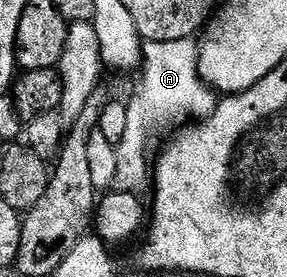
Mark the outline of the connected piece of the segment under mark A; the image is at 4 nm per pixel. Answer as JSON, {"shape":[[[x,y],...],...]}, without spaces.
{"shape":[[[195,38],[182,41],[150,41],[143,44],[140,84],[137,85],[132,99],[127,100],[126,134],[116,147],[118,166],[111,186],[113,192],[143,196],[143,191],[147,187],[149,190],[154,179],[150,160],[153,158],[152,146],[155,145],[156,138],[163,131],[171,132],[177,125],[188,121],[183,119],[193,115],[193,120],[200,121],[211,115],[216,108],[217,96],[205,83],[198,69],[199,56],[200,48]]]}

